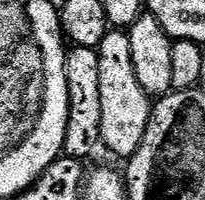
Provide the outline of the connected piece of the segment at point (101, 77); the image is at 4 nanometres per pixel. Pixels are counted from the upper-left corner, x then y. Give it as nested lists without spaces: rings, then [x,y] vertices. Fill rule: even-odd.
[[[110,30],[102,38],[98,51],[98,90],[102,100],[100,142],[114,155],[131,158],[146,134],[146,126],[152,117],[154,104],[146,90],[142,90],[138,74],[134,74],[134,58],[130,58],[130,38],[127,31]]]

